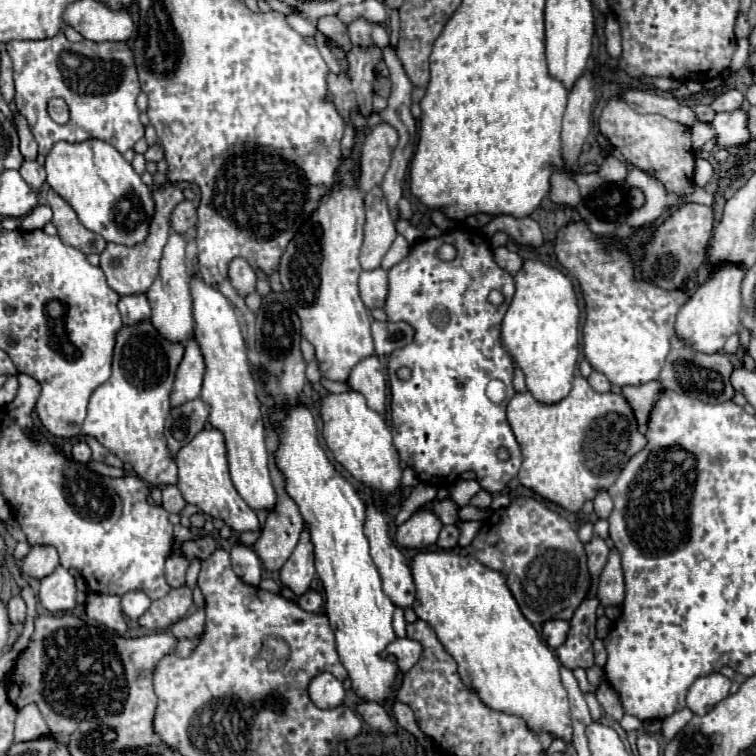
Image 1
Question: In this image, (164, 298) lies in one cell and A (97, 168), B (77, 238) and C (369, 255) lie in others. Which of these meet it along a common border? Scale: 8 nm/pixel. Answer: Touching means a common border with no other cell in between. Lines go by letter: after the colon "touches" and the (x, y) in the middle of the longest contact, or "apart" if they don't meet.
A: apart
B: apart
C: apart

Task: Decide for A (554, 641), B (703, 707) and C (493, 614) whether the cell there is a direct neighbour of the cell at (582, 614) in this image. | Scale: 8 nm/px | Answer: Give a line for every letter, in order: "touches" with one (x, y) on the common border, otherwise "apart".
A: touches (566, 636)
B: apart
C: touches (557, 657)

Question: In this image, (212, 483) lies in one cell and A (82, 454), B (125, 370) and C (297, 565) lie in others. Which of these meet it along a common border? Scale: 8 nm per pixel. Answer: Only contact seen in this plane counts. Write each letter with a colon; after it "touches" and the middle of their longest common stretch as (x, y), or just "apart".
A: apart
B: touches (177, 469)
C: apart

